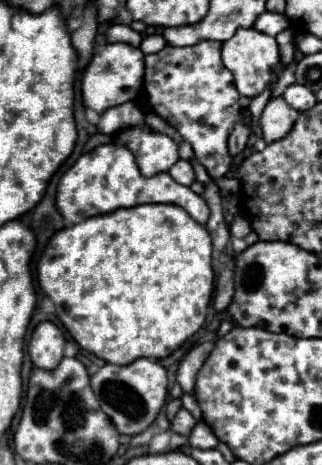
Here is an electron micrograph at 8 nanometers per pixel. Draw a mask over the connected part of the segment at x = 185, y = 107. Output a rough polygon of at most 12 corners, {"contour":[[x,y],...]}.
{"contour":[[220,41],[146,55],[150,107],[214,181],[240,93]]}

